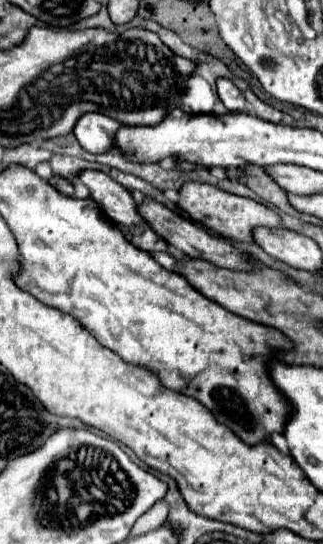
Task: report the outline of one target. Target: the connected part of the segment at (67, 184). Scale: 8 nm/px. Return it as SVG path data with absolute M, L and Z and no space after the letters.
M53 175L53 177L49 179L49 183L51 183L57 191L61 191L61 193L65 193L65 195L75 195L75 191L73 191L73 183L71 183L69 179L65 179L65 177Z

